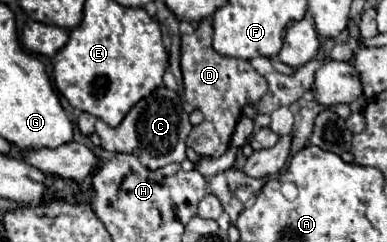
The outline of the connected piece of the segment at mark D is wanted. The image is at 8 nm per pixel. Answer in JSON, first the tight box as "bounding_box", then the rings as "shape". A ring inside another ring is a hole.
{"bounding_box":[181,21,269,157],"shape":[[[201,21],[197,31],[181,39],[183,99],[195,109],[201,109],[205,117],[201,125],[193,127],[187,139],[187,147],[191,147],[199,157],[221,157],[227,151],[237,121],[243,115],[243,107],[255,105],[269,89],[267,79],[259,75],[249,61],[219,55],[211,45],[211,37],[213,37],[211,23]]]}

